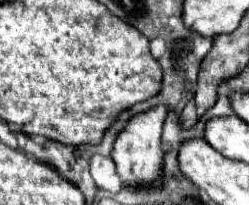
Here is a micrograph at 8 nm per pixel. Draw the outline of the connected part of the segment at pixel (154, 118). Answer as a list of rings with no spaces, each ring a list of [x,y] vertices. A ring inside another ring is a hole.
[[[156,105],[144,113],[134,115],[126,127],[118,133],[112,149],[112,161],[116,163],[118,175],[124,185],[156,183],[162,175],[162,153],[160,153],[160,127],[168,115],[166,105]]]

